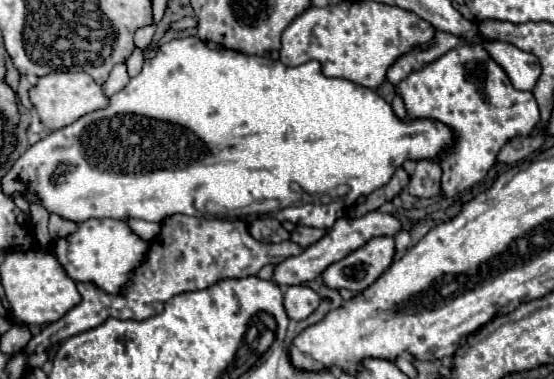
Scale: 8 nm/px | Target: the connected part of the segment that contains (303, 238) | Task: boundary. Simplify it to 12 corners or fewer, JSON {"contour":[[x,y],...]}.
{"contour":[[297,226],[291,232],[291,240],[299,246],[315,244],[327,230]]}

